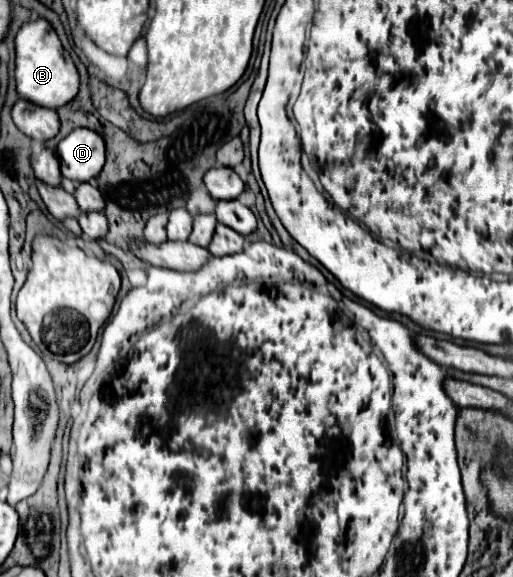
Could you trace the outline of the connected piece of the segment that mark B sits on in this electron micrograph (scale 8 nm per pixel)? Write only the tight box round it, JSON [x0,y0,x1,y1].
[16,18,78,108]

